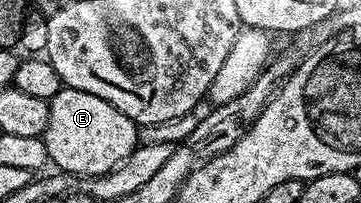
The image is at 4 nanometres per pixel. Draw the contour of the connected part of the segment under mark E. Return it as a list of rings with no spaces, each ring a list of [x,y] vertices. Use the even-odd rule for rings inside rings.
[[[64,86],[48,103],[48,126],[41,138],[50,155],[49,163],[54,164],[57,171],[70,172],[73,176],[99,176],[124,162],[124,158],[128,158],[128,154],[132,154],[132,150],[140,143],[139,125],[129,120],[120,110],[116,110],[116,106],[104,102],[104,98],[96,98],[96,94],[84,94],[84,90]]]

